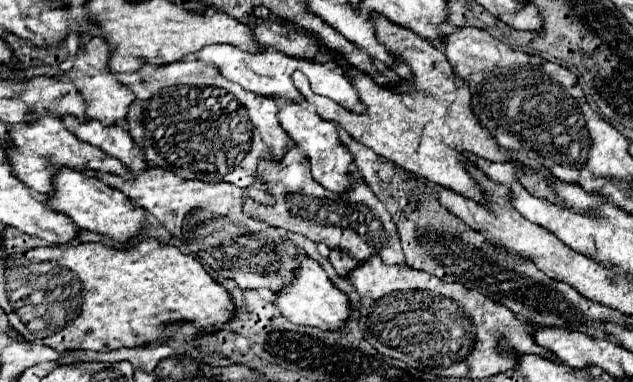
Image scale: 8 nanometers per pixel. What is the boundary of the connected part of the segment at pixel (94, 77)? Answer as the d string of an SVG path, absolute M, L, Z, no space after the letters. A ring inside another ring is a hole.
M94 36L94 38L86 38L84 40L86 44L80 44L78 52L76 52L76 58L74 58L74 66L66 72L60 74L62 80L68 80L76 86L78 94L84 98L86 102L86 116L90 118L96 118L100 120L102 124L116 124L116 122L122 122L126 118L126 108L132 104L134 100L134 92L128 90L128 86L120 84L106 68L106 62L108 62L108 44L100 38L100 36Z

